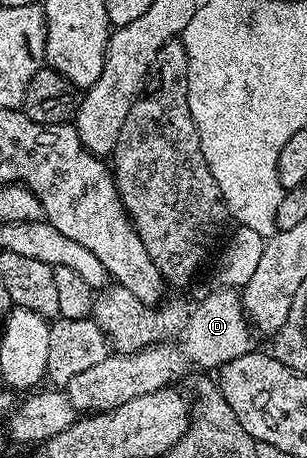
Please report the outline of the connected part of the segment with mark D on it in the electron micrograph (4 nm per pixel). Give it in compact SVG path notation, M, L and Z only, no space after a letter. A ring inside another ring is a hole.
M217 288L214 294L207 295L194 308L190 318L188 315L183 333L176 340L158 342L156 346L136 350L131 354L113 352L108 358L99 360L95 368L79 372L79 376L75 376L75 380L71 380L67 387L71 404L86 415L102 414L119 408L119 404L127 404L127 400L135 400L135 396L147 396L147 392L172 387L176 383L173 381L183 377L192 366L202 366L205 369L202 371L209 372L212 366L220 368L250 353L254 349L254 331L245 307L241 304L241 297L236 289Z

